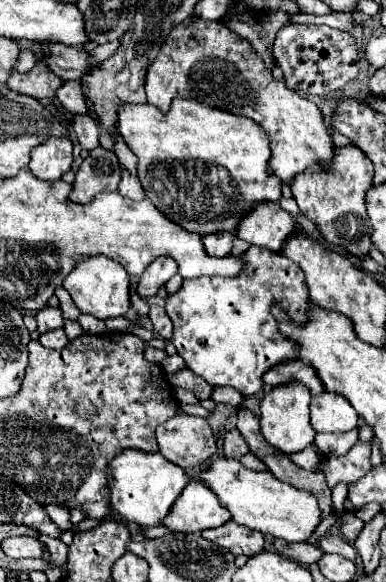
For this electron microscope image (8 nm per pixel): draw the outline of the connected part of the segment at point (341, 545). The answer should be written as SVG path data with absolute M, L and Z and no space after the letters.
M323 535L319 539L319 545L321 545L321 549L325 553L339 553L339 555L349 557L351 561L355 561L355 555L357 555L355 549L347 541L343 541L341 537L337 537L337 535Z

